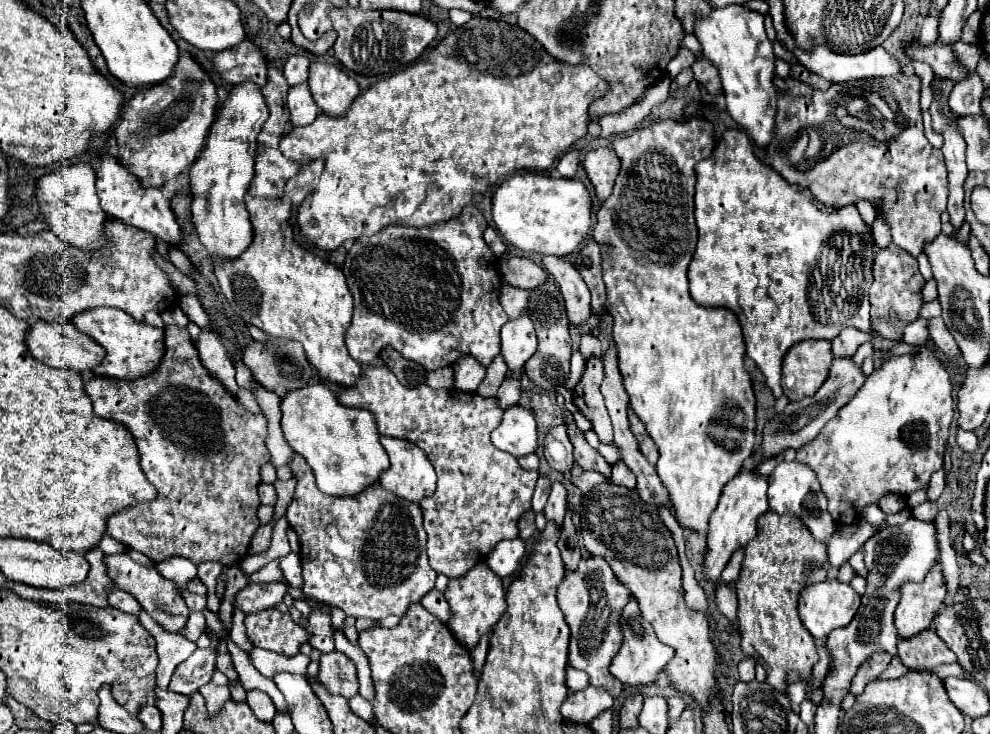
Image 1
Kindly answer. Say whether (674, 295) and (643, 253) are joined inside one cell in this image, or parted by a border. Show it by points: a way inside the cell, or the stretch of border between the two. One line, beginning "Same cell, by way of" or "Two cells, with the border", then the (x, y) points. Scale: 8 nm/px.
Same cell, by way of (668, 298)

